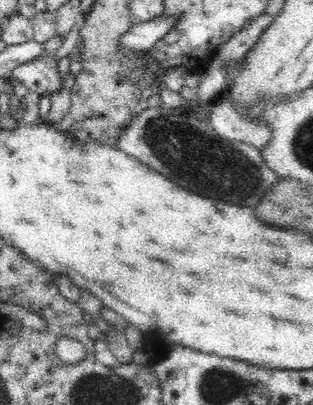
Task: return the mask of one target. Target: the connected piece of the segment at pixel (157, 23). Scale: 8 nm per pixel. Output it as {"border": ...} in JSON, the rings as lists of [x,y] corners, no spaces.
{"border":[[[159,16],[148,22],[134,24],[117,39],[119,47],[130,51],[146,52],[177,22],[176,18]]]}

